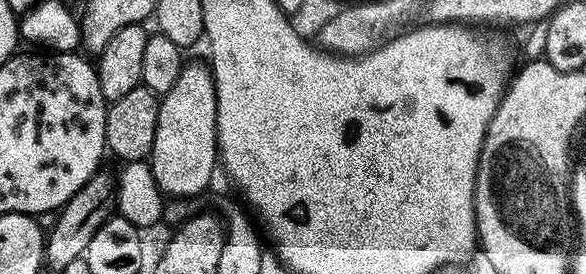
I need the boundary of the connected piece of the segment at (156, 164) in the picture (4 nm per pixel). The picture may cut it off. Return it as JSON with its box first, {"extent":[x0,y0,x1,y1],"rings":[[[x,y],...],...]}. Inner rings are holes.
{"extent":[149,63,217,198],"rings":[[[184,63],[177,82],[162,93],[159,102],[157,138],[153,138],[149,163],[159,191],[173,198],[195,198],[198,192],[206,193],[209,176],[217,164],[215,77],[204,64]]]}

